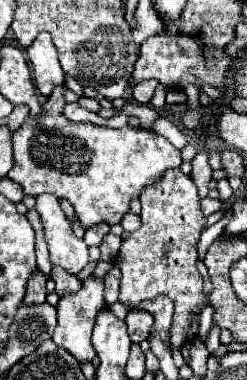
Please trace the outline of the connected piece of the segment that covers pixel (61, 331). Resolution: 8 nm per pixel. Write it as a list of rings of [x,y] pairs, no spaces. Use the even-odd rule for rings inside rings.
[[[87,277],[81,281],[79,291],[61,295],[57,305],[57,327],[53,333],[53,341],[57,343],[57,347],[67,349],[77,361],[91,361],[95,357],[95,349],[91,345],[91,331],[95,325],[95,317],[103,305],[103,279],[99,277]]]

